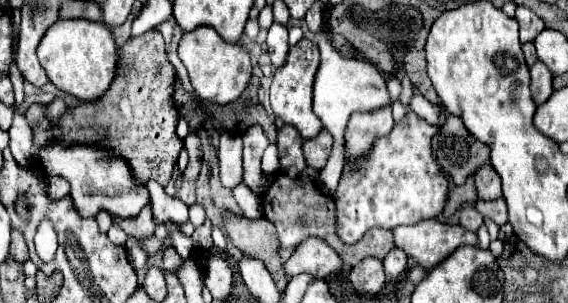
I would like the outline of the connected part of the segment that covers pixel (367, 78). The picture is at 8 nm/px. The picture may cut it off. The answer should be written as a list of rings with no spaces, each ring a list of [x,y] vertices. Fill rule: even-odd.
[[[324,25],[318,31],[316,45],[320,49],[320,65],[318,65],[318,71],[316,71],[316,77],[314,77],[314,113],[320,117],[324,129],[334,139],[332,152],[326,166],[318,173],[316,183],[320,185],[320,189],[324,193],[332,195],[334,189],[338,187],[338,181],[340,181],[345,164],[343,146],[346,121],[356,111],[374,111],[374,109],[380,109],[380,107],[388,107],[390,97],[388,97],[388,91],[386,91],[386,81],[380,75],[380,71],[372,63],[368,63],[366,59],[342,57],[332,47],[330,33],[326,31]]]

